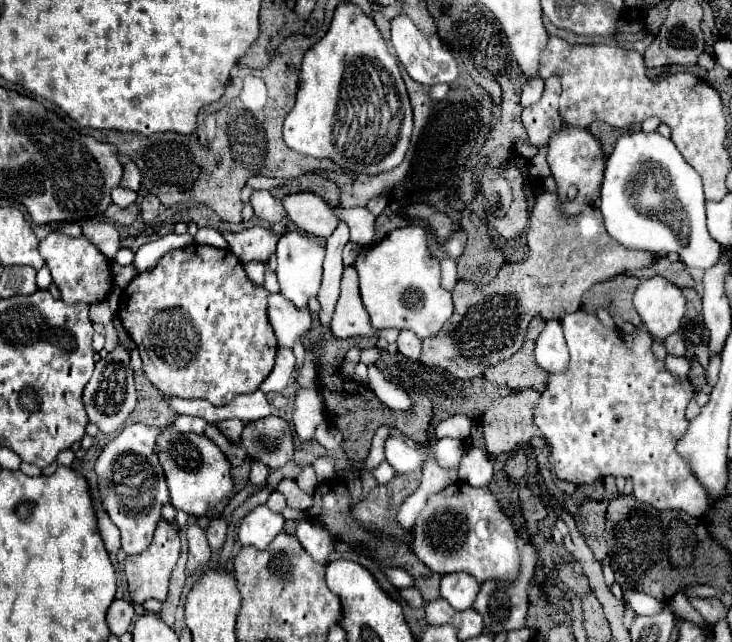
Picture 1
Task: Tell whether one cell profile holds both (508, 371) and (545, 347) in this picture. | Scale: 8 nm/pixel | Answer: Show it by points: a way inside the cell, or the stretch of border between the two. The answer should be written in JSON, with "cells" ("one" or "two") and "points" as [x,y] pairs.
{"cells":"two","points":[[545,320],[544,330],[536,341],[535,358],[536,363],[549,374]]}

